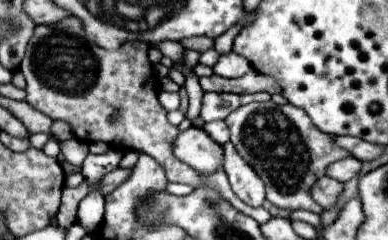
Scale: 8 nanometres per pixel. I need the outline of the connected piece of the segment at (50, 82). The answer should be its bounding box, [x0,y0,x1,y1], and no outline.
[19,18,271,224]

